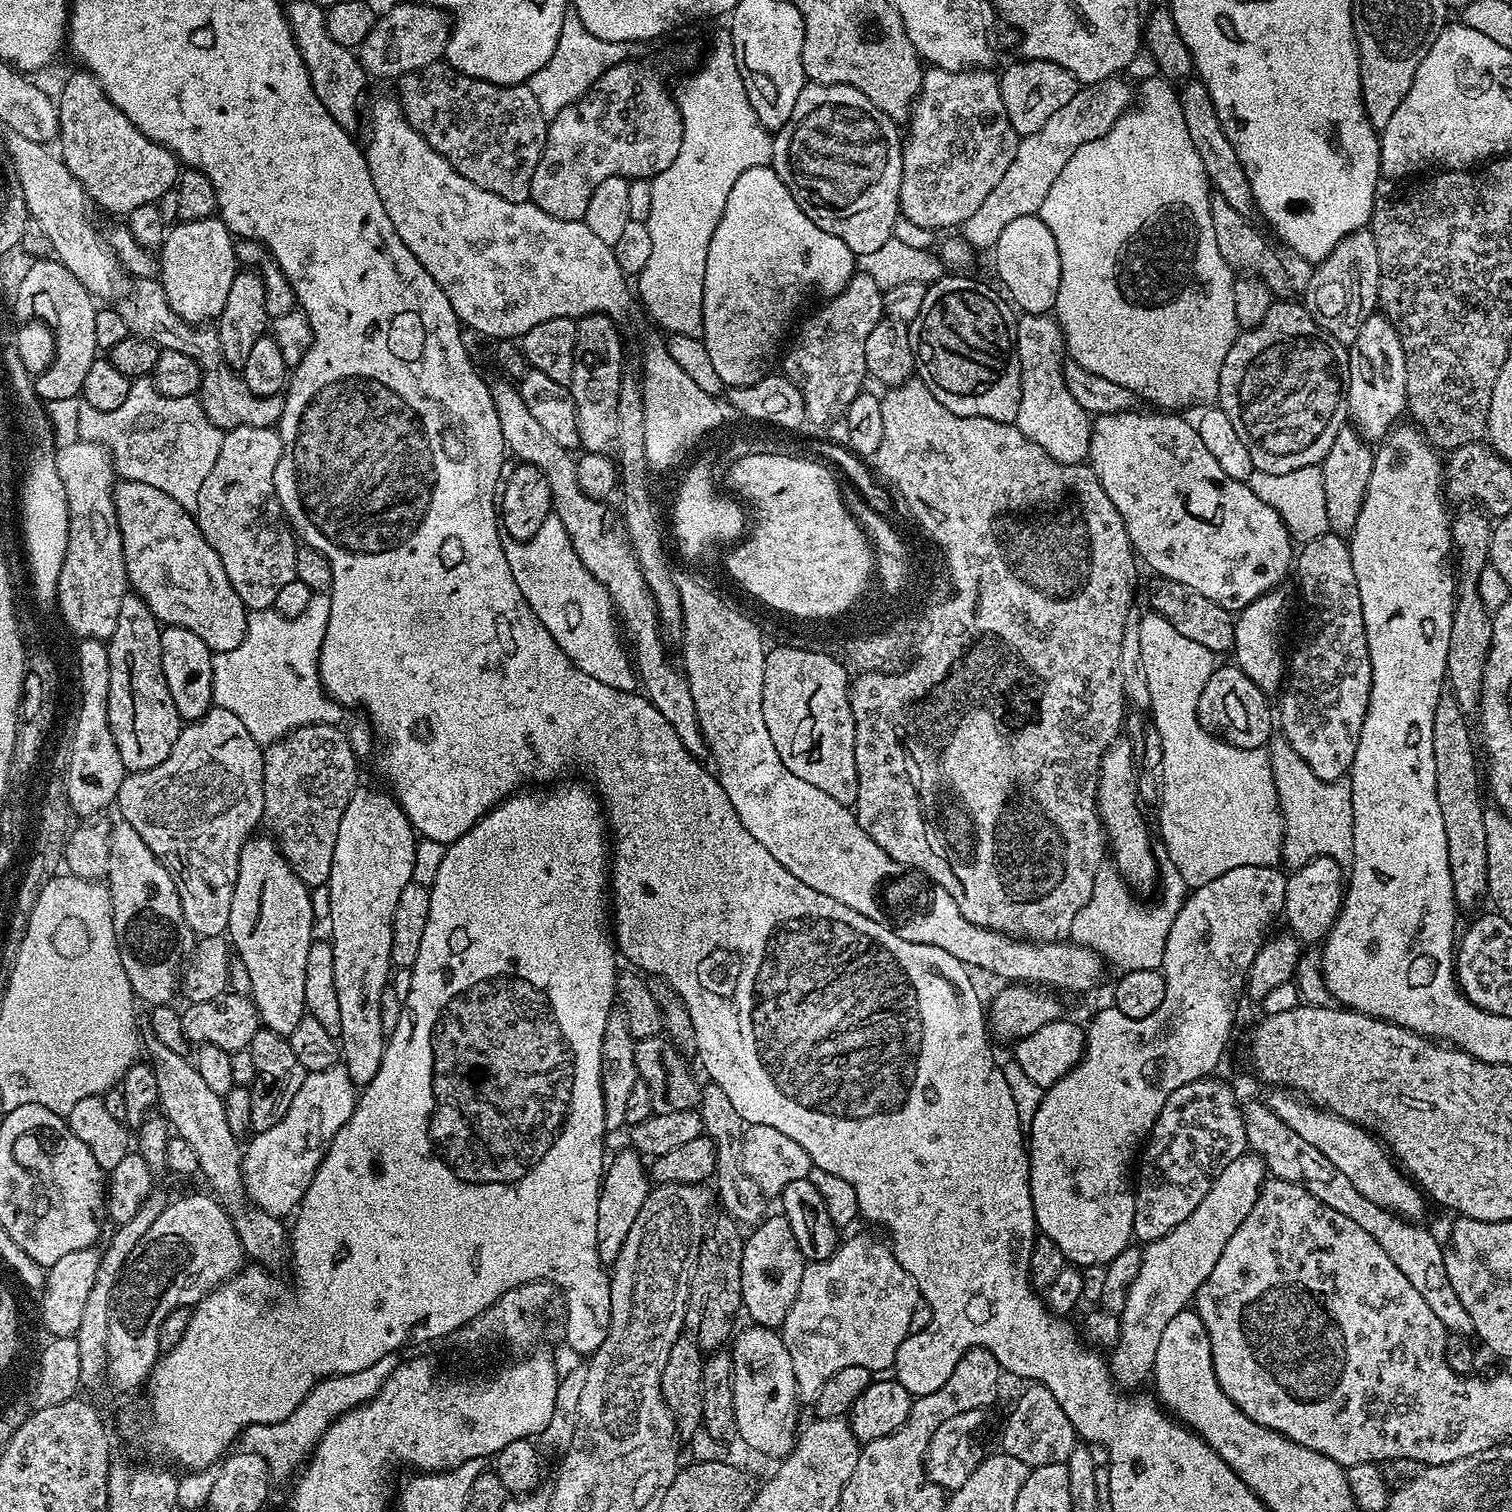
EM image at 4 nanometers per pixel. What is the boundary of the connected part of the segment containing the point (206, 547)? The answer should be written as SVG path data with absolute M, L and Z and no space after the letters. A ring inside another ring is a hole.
M121 479L112 489L112 501L122 534L124 565L131 591L144 601L161 625L194 630L194 634L198 634L213 653L234 650L248 629L249 609L244 607L242 598L234 594L234 586L230 586L230 578L226 578L226 570L222 570L214 546L210 546L210 542L202 538L202 530L198 530L195 515L178 506L170 494L162 494L162 490L146 486L146 482Z

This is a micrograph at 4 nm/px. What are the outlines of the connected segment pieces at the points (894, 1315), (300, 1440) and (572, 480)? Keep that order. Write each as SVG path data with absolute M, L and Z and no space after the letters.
M852 1236L841 1243L829 1260L805 1263L802 1274L802 1286L798 1286L798 1298L794 1298L794 1306L790 1306L790 1314L786 1314L783 1324L778 1331L786 1350L790 1350L790 1362L794 1362L794 1378L796 1390L801 1401L815 1401L818 1390L826 1386L826 1378L838 1374L838 1370L846 1370L846 1366L866 1366L874 1374L880 1374L883 1368L891 1369L896 1363L898 1346L910 1335L910 1318L913 1315L914 1304L922 1299L921 1285L916 1283L915 1276L911 1276L892 1255L891 1247L887 1243L879 1244L872 1236Z
M390 1355L374 1362L374 1366L366 1366L366 1370L358 1370L358 1374L324 1377L312 1387L306 1398L302 1398L302 1402L294 1410L294 1414L290 1414L290 1418L282 1418L282 1422L273 1424L251 1424L249 1428L244 1429L238 1437L239 1447L262 1458L273 1481L286 1479L292 1471L297 1471L316 1447L322 1434L326 1434L326 1430L343 1412L357 1408L359 1404L365 1404L376 1397L388 1375L396 1369L397 1363L397 1357Z
M493 383L491 389L494 406L498 410L498 422L502 425L505 449L511 455L513 452L517 461L532 464L538 470L542 470L546 482L550 482L554 515L562 522L562 526L566 526L566 534L570 534L570 542L582 558L582 564L598 583L604 584L613 605L618 609L623 635L626 640L628 635L628 640L632 643L630 660L642 685L643 695L659 710L662 718L666 718L666 722L674 726L674 734L682 738L682 746L686 746L691 756L707 757L709 750L698 722L694 694L690 694L688 677L677 665L676 668L672 665L672 660L664 649L666 640L656 613L656 603L640 569L636 552L628 541L628 529L625 528L623 519L615 511L612 513L605 501L590 498L584 493L582 486L578 486L573 453L558 446L552 441L550 434L542 430L542 425L534 419L530 410L526 410L526 402L522 402L522 394L515 383Z

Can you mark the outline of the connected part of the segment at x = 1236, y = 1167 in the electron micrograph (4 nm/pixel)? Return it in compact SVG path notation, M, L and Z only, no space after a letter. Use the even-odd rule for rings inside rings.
M1245 1154L1234 1158L1234 1162L1218 1174L1206 1198L1198 1202L1194 1214L1178 1222L1170 1234L1151 1241L1143 1249L1142 1270L1138 1270L1138 1278L1134 1278L1126 1294L1126 1306L1118 1313L1120 1337L1110 1352L1112 1379L1121 1389L1132 1390L1128 1388L1136 1388L1152 1376L1166 1322L1170 1322L1174 1314L1185 1311L1202 1282L1210 1278L1210 1270L1214 1270L1218 1258L1222 1258L1230 1234L1234 1234L1234 1230L1242 1226L1246 1214L1250 1214L1265 1179L1264 1161L1259 1156Z

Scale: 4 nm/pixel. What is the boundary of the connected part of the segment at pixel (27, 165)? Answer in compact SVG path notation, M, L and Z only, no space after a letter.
M5 131L2 143L8 147L10 158L16 167L18 182L22 182L22 194L26 198L28 215L42 225L50 238L52 252L84 286L89 293L102 300L112 297L124 276L120 259L112 248L98 236L92 220L94 205L84 187L51 147L30 142L22 134Z

